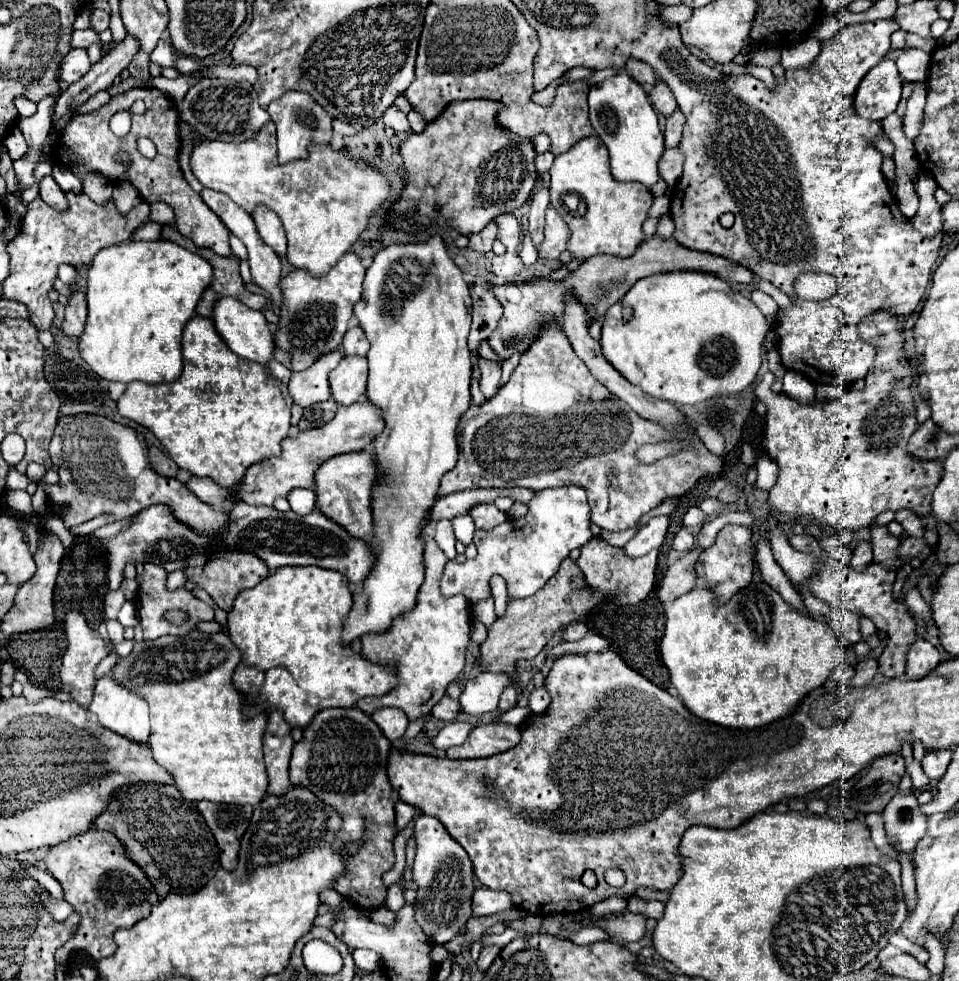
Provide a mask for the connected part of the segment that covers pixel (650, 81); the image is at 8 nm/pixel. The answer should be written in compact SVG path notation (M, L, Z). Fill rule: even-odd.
M629 60L625 70L627 70L627 74L631 74L645 88L647 94L653 90L653 84L657 84L657 74L655 74L655 70L647 62Z

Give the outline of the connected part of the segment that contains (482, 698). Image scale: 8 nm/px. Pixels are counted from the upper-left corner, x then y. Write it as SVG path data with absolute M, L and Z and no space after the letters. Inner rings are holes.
M485 672L475 676L473 680L467 680L463 694L459 698L461 710L473 716L483 712L495 712L501 692L511 684L513 680L507 672L497 672L497 674Z

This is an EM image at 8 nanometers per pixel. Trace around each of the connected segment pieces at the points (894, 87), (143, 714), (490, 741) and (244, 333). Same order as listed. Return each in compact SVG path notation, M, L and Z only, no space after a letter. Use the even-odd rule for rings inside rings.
M885 56L867 72L855 92L857 114L869 120L883 120L895 112L901 100L901 76L891 56Z
M103 674L97 680L95 696L89 706L89 712L97 718L97 722L101 726L105 726L125 738L131 738L135 742L147 742L147 738L149 738L149 704L145 704L145 700L141 700L141 696L129 692L129 688L125 688L123 684L117 684L117 680L113 680L111 674Z
M481 724L471 730L469 738L461 746L447 748L447 756L453 760L485 758L517 746L519 740L521 730L513 724Z
M223 298L221 302L215 304L213 310L213 322L217 326L217 332L221 334L221 338L225 340L225 344L239 356L257 364L267 366L269 360L273 358L275 352L275 338L267 326L267 320L263 316L263 312L259 310L251 310L249 306L237 302L235 298Z

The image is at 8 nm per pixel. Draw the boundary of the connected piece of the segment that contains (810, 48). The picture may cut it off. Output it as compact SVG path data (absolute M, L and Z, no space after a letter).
M807 38L799 44L793 44L789 48L783 50L783 58L781 58L781 66L785 70L793 70L793 68L807 68L813 58L819 54L821 44L815 38Z

